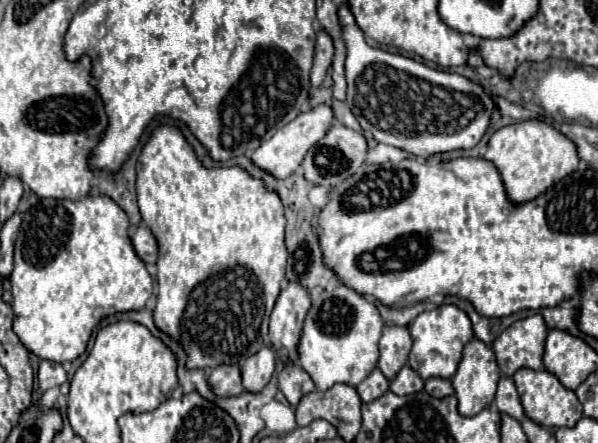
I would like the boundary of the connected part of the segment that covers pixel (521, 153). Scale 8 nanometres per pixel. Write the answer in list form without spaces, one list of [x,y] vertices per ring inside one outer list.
[[[521,121],[495,131],[483,157],[497,167],[505,185],[505,193],[513,205],[537,199],[555,183],[571,175],[579,165],[575,145],[543,121]]]

